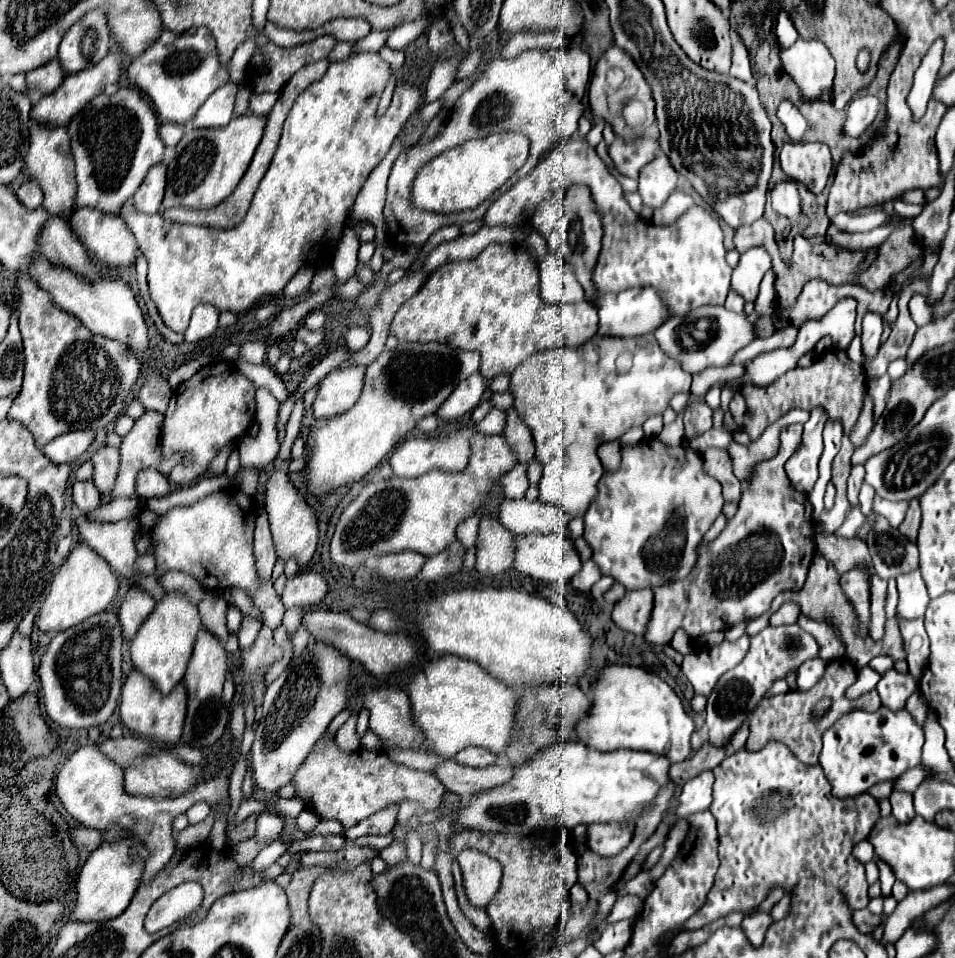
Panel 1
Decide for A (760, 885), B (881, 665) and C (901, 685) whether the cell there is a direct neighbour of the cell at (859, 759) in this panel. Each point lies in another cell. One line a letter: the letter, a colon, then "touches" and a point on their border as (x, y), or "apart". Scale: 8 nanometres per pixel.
A: touches (830, 786)
B: apart
C: touches (891, 709)

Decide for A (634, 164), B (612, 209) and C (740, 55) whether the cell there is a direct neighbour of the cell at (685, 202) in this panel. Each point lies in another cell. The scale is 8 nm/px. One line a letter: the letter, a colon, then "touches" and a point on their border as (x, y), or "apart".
A: apart
B: touches (675, 221)
C: apart

